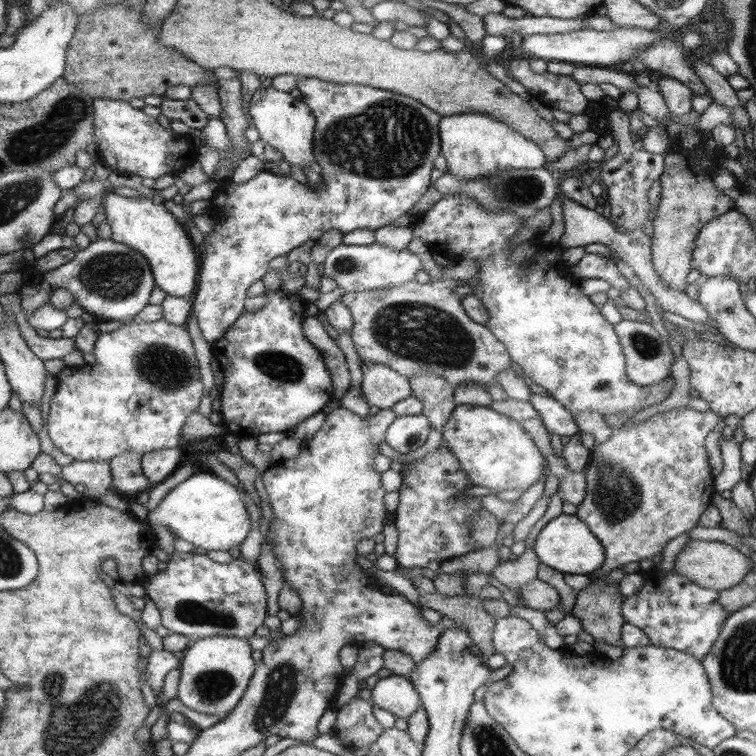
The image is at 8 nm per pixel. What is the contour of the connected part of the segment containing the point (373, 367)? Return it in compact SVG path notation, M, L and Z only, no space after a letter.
M361 361L361 394L370 406L379 409L391 409L391 406L403 398L411 396L408 377L397 374L385 364L371 364Z

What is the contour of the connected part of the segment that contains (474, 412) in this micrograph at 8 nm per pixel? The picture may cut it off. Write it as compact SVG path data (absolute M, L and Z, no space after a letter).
M467 404L455 405L451 416L441 428L442 441L445 441L457 462L461 464L461 470L469 483L473 486L486 488L496 494L505 490L527 491L534 486L543 472L543 458L540 449L532 441L531 436L523 430L517 421L507 415L494 411L491 407L467 406Z

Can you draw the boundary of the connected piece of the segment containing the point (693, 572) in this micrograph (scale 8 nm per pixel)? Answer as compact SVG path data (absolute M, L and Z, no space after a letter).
M690 539L676 556L674 562L673 571L677 574L689 578L697 586L713 588L719 592L739 585L749 572L749 560L741 552L737 552L735 548L721 542Z

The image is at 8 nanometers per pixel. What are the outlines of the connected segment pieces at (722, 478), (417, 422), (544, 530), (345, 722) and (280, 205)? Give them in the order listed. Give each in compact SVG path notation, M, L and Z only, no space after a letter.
M733 436L729 438L719 438L718 446L722 458L721 473L714 480L716 492L731 491L733 486L740 481L740 444L736 443Z
M421 413L413 416L400 416L393 420L385 433L385 444L405 454L419 448L429 434L429 422Z
M561 514L549 520L539 531L534 541L534 554L537 559L562 574L589 575L604 564L604 548L588 529L583 520L574 515Z
M357 697L337 708L331 731L339 738L344 751L351 753L369 747L382 733L371 714L371 706Z
M299 77L296 88L301 101L316 117L313 159L320 166L323 185L315 188L290 176L261 170L246 182L229 180L218 187L209 200L209 212L215 221L211 233L203 234L198 287L190 299L201 336L209 344L223 337L244 312L245 290L266 274L269 260L286 255L307 240L323 236L329 229L337 229L344 235L357 228L374 231L392 224L423 196L429 186L433 161L440 155L441 116L416 99L377 87L331 83L317 78Z

